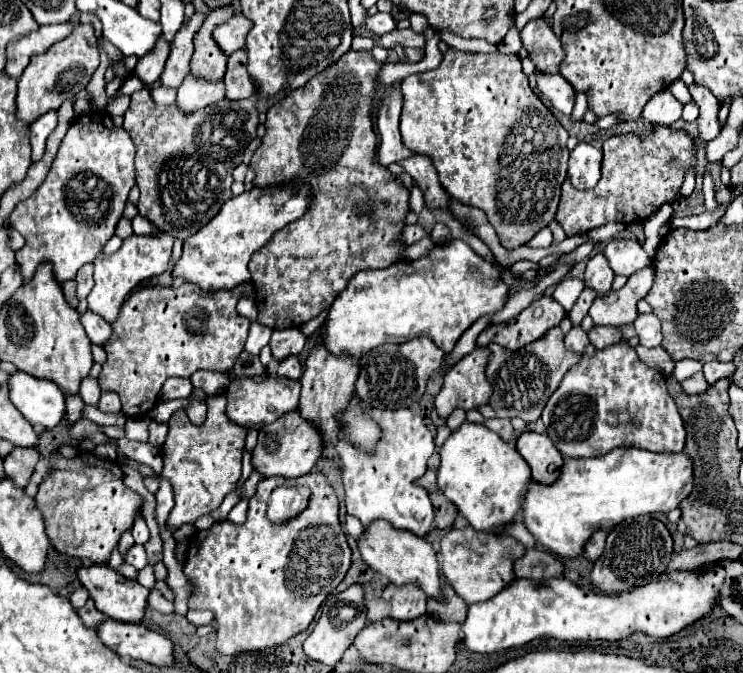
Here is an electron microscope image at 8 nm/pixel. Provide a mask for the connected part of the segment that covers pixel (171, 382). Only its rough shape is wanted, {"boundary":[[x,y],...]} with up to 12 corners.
{"boundary":[[170,377],[158,401],[188,397],[192,383],[184,377]]}

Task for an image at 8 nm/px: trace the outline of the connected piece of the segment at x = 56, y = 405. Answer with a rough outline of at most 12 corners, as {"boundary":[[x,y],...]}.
{"boundary":[[24,371],[8,379],[10,401],[34,427],[66,413],[62,389]]}

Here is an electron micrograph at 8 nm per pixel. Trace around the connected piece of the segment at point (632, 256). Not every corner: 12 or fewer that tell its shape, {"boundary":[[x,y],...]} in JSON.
{"boundary":[[636,239],[604,247],[612,271],[626,277],[652,263]]}

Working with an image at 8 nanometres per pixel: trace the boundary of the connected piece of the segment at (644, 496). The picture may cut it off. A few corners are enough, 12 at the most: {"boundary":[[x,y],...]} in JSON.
{"boundary":[[616,447],[530,481],[538,547],[576,557],[596,529],[668,513],[690,491],[684,453]]}

